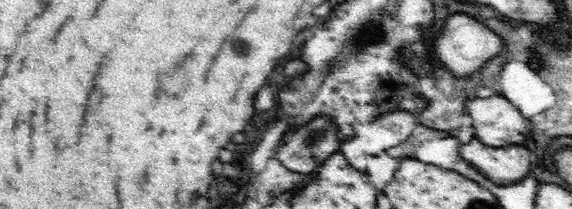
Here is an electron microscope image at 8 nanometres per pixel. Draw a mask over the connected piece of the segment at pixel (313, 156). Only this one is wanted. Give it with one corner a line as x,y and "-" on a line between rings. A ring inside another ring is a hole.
315,117
291,131
277,151
277,159
293,172
311,177
316,167
333,152
341,152
337,127
329,117
-
313,133
319,133
313,137

